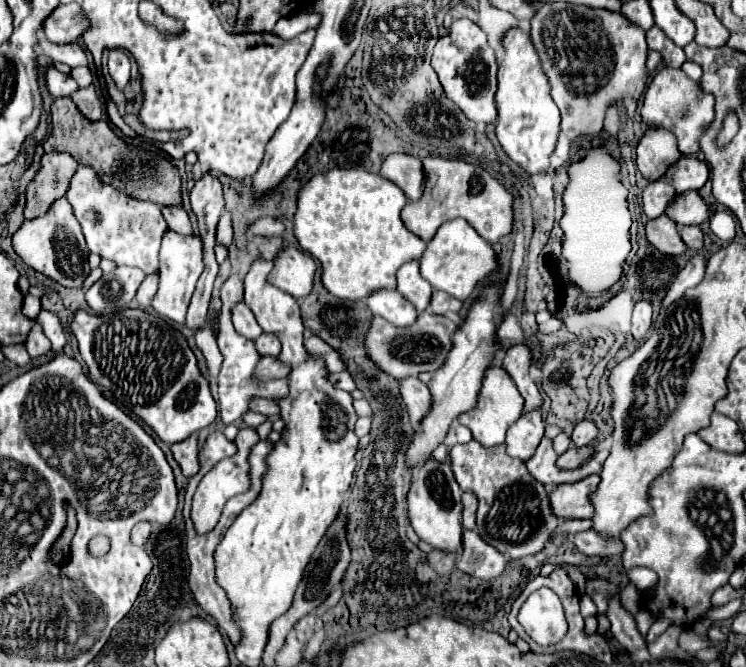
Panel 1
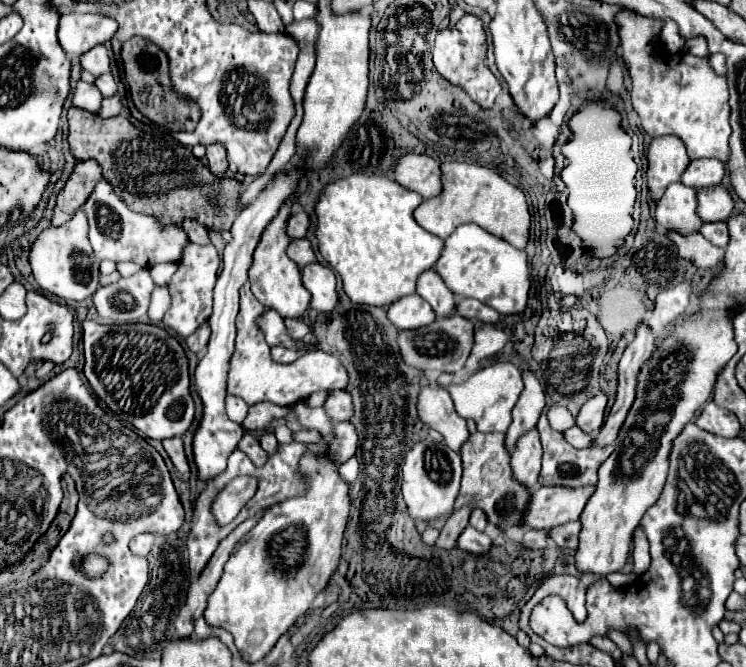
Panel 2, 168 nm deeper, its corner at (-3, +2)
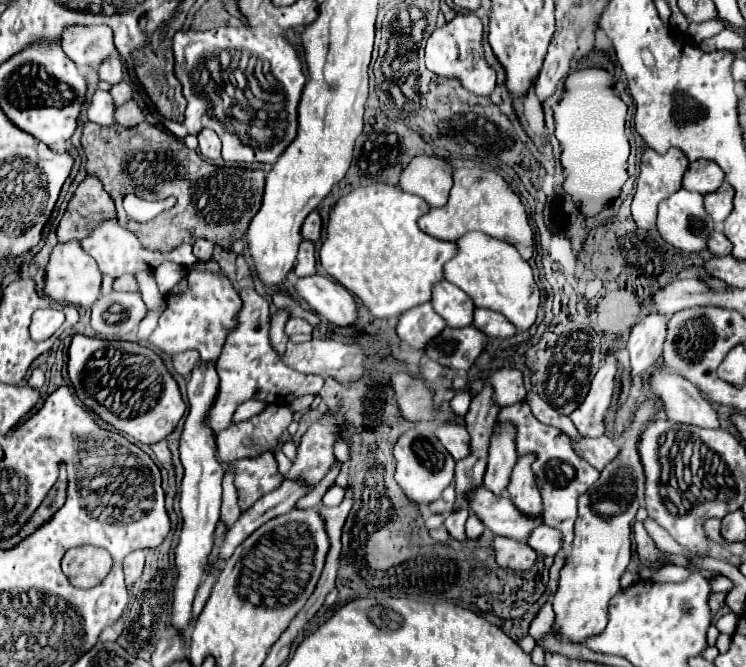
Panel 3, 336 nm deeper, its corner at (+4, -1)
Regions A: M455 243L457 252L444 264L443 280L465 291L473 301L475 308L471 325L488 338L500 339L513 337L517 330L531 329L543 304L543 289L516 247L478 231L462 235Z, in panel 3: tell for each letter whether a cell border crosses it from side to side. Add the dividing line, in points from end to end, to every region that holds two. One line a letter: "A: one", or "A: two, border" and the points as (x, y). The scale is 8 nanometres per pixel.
A: two, border (475, 308), (480, 306), (495, 310), (502, 314), (517, 329)

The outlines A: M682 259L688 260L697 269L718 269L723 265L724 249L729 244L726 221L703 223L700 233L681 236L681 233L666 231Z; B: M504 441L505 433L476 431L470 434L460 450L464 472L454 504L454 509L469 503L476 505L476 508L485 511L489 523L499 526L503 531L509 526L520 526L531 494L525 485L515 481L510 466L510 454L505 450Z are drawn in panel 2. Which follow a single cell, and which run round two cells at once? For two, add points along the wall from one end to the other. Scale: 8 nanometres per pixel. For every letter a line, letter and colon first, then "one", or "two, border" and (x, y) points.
A: two, border (700, 232), (714, 245), (723, 249)
B: one

